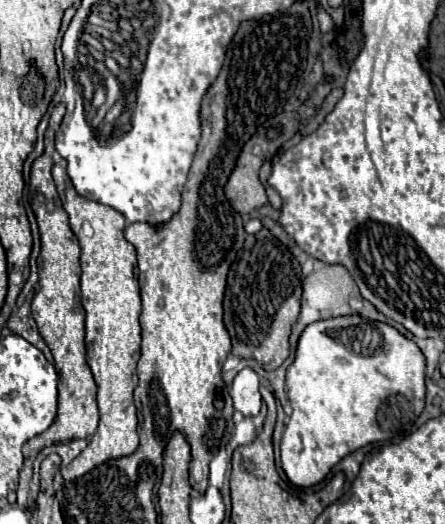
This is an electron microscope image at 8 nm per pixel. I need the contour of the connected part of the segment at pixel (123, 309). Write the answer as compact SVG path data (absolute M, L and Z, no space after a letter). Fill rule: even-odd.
M57 153L53 159L53 179L63 209L69 215L69 225L81 245L81 303L85 309L86 353L99 389L96 395L100 415L97 435L91 437L89 445L81 451L79 457L75 457L67 467L60 470L65 481L73 481L101 463L131 455L139 445L133 391L138 384L136 366L141 354L141 297L135 249L123 237L123 215L111 207L77 195L65 171L65 159L57 157ZM85 225L89 225L91 231L85 233Z

